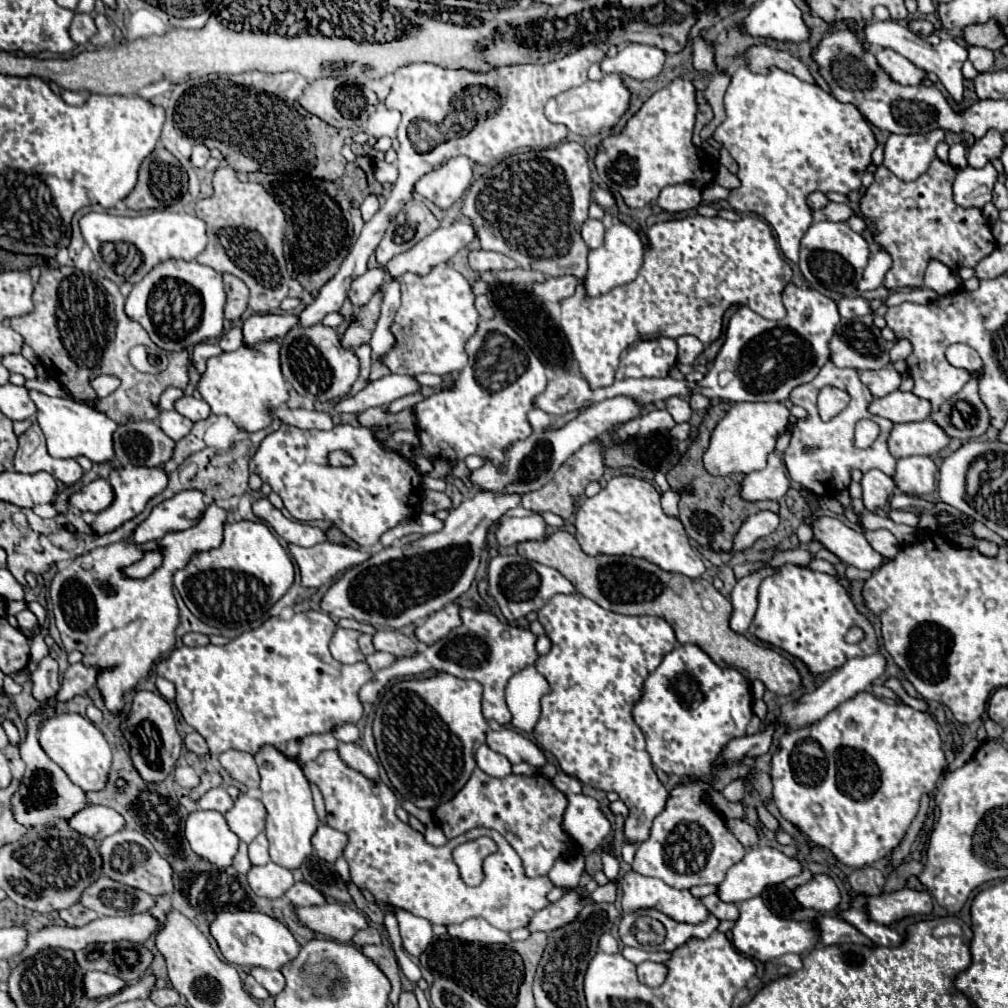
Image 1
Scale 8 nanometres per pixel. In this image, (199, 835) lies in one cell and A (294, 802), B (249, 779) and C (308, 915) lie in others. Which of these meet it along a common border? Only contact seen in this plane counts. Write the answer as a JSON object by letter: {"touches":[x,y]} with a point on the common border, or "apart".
{"A":"apart","B":"apart","C":"apart"}

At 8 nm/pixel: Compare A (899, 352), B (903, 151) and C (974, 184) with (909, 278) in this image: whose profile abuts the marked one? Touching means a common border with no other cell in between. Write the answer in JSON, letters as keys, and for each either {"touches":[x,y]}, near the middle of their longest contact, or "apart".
{"A":"apart","B":{"touches":[903,180]},"C":{"touches":[954,199]}}

